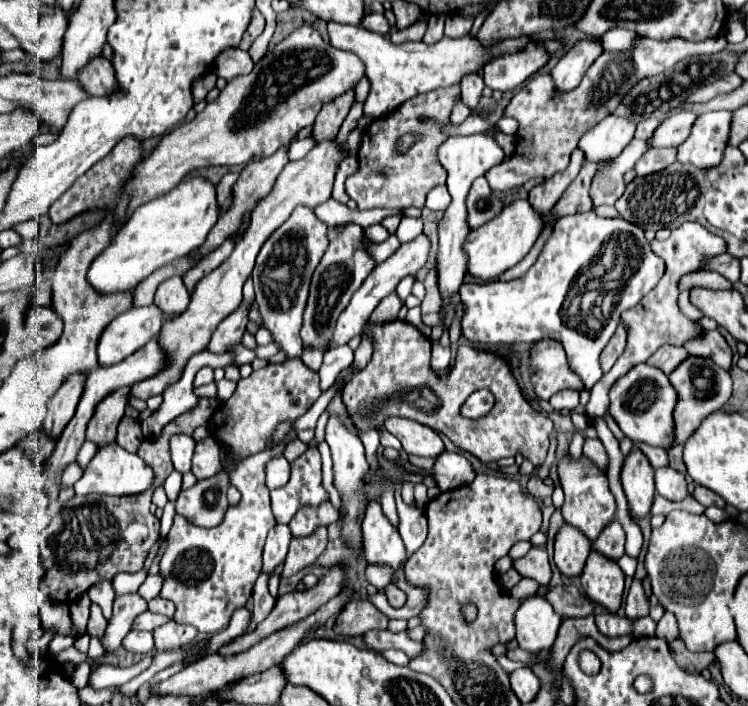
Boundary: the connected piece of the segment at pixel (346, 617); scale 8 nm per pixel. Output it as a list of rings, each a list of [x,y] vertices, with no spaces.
[[[353,600],[337,614],[333,628],[343,636],[361,636],[367,630],[385,630],[387,622],[387,616],[367,600]]]

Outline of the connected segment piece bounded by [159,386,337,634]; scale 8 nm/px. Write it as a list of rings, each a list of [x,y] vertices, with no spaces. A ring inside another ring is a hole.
[[[331,386],[319,400],[309,408],[307,414],[293,420],[293,432],[281,444],[263,450],[255,456],[235,463],[227,452],[221,452],[221,463],[229,470],[231,485],[241,493],[241,502],[227,508],[225,518],[215,528],[201,528],[189,524],[185,516],[175,514],[173,526],[167,534],[167,546],[159,562],[159,574],[163,576],[161,598],[171,600],[177,606],[175,622],[191,624],[203,634],[215,634],[227,628],[233,612],[247,604],[253,584],[261,572],[261,552],[267,532],[275,526],[275,516],[271,512],[269,490],[265,486],[265,466],[269,460],[283,454],[285,446],[297,438],[297,430],[313,430],[317,418],[323,414],[329,400],[335,396],[335,386]]]

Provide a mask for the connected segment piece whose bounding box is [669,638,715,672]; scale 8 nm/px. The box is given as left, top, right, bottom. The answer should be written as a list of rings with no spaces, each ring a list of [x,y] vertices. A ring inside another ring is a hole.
[[[681,638],[673,640],[669,644],[671,656],[677,662],[679,668],[685,668],[689,672],[703,672],[705,668],[709,668],[711,664],[715,664],[715,654],[713,652],[701,652],[701,654],[693,654],[689,650],[685,650],[685,644]]]

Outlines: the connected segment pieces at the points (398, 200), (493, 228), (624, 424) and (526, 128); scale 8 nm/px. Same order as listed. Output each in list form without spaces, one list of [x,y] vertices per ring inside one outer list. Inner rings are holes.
[[[451,86],[415,96],[403,102],[397,110],[379,116],[371,126],[367,126],[359,148],[359,170],[353,176],[349,176],[345,182],[347,194],[357,202],[359,210],[373,210],[373,208],[405,210],[409,206],[423,208],[429,190],[445,184],[447,176],[445,176],[445,168],[437,160],[437,146],[447,136],[433,124],[419,124],[417,118],[431,116],[441,122],[449,120],[451,106],[457,94],[459,94],[459,86]],[[405,134],[419,134],[421,140],[417,140],[405,154],[399,154],[397,142]]]
[[[513,200],[511,204],[507,204],[499,216],[495,216],[493,220],[489,220],[483,226],[469,232],[469,236],[465,240],[465,250],[469,254],[467,272],[481,282],[497,280],[497,276],[501,272],[505,272],[507,268],[521,262],[525,258],[525,254],[531,250],[531,246],[535,244],[537,236],[543,230],[543,222],[545,222],[543,218],[545,216],[539,214],[529,204],[529,200]]]
[[[637,364],[613,384],[609,398],[609,412],[631,442],[653,444],[665,450],[673,444],[673,408],[677,404],[677,392],[673,392],[673,384],[669,384],[665,372],[649,364]]]
[[[637,36],[637,44],[629,48],[629,52],[603,52],[585,72],[581,84],[569,92],[561,92],[555,88],[551,72],[533,74],[523,88],[511,98],[503,116],[515,118],[519,122],[515,140],[517,150],[511,158],[505,158],[501,164],[487,170],[485,178],[491,190],[507,192],[511,188],[523,186],[531,178],[549,178],[567,168],[571,152],[577,148],[585,130],[599,124],[605,116],[613,114],[613,108],[621,104],[625,92],[633,88],[643,78],[657,76],[669,68],[673,68],[683,58],[701,56],[701,54],[717,54],[727,46],[727,40],[717,36],[701,42],[691,40],[649,40],[645,36]]]

